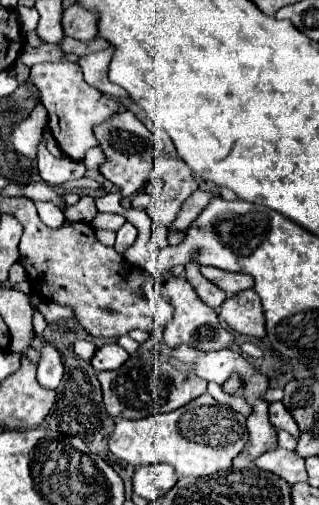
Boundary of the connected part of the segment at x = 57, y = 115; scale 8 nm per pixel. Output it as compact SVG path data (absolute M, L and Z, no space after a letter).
M74 62L35 64L31 66L31 82L41 92L41 102L47 108L49 128L53 138L57 140L59 148L73 160L83 160L85 152L97 146L97 140L93 136L93 126L101 124L101 120L107 120L107 116L113 116L113 112L121 110L121 106L115 100L107 98L105 94L85 84L79 64Z

